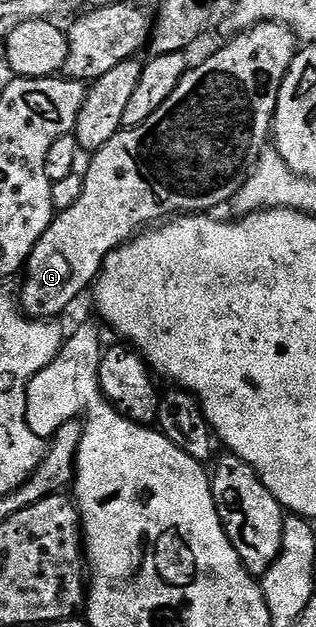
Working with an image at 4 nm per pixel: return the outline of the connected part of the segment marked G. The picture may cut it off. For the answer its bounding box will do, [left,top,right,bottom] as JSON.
[18,22,298,320]

